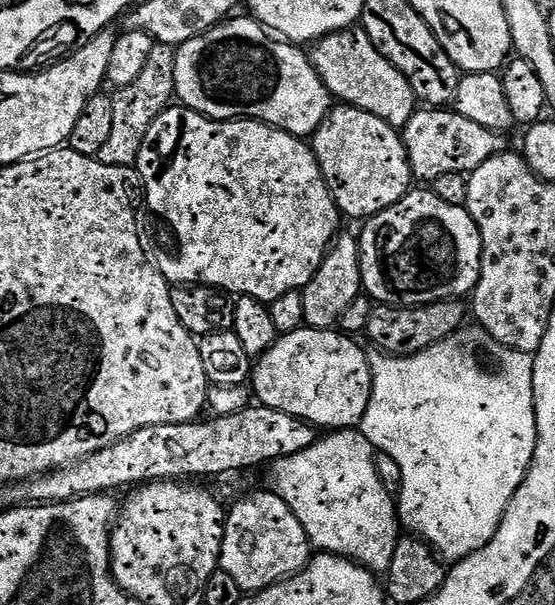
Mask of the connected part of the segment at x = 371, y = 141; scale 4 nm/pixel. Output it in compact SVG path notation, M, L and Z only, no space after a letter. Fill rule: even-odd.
M348 105L334 106L326 115L325 120L318 125L317 130L313 132L311 146L327 189L337 202L337 210L342 216L350 215L353 219L368 221L381 211L395 206L411 190L409 161L398 128L392 127L387 121L383 121L363 109Z

